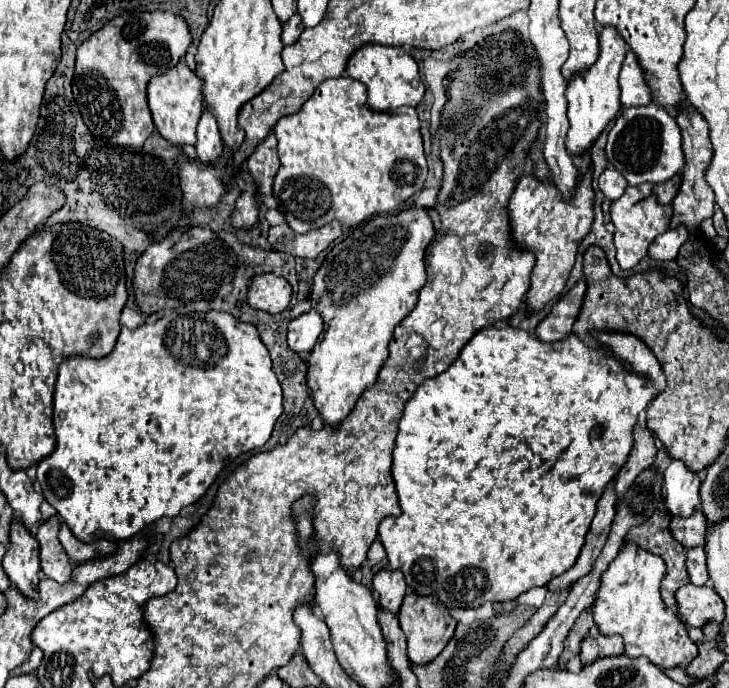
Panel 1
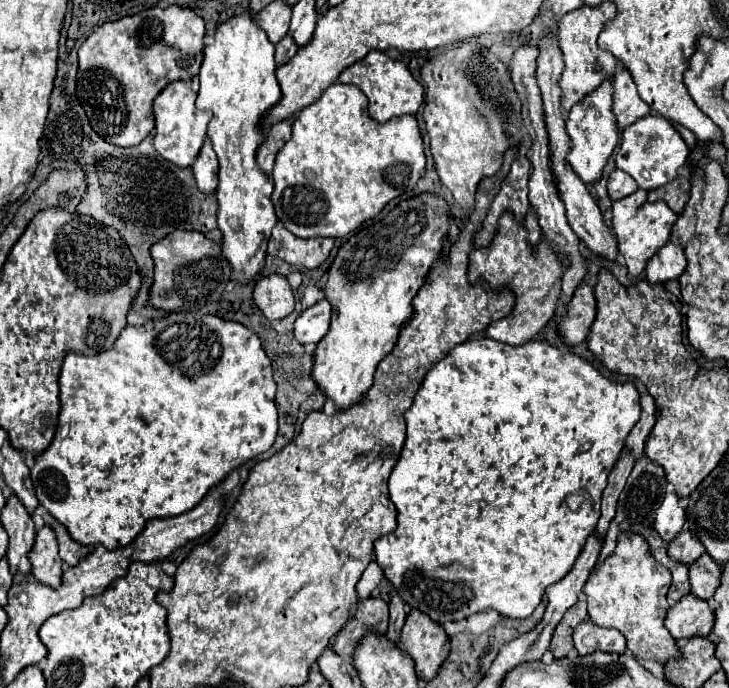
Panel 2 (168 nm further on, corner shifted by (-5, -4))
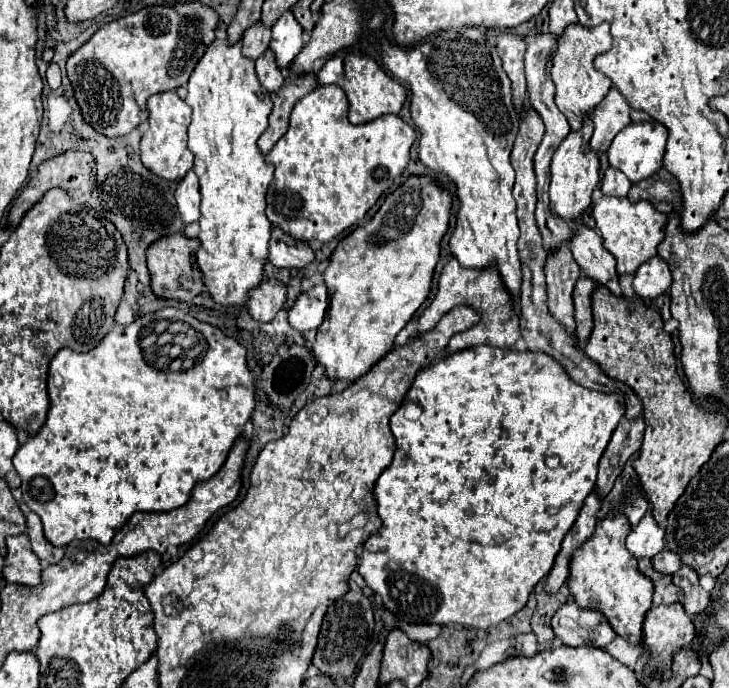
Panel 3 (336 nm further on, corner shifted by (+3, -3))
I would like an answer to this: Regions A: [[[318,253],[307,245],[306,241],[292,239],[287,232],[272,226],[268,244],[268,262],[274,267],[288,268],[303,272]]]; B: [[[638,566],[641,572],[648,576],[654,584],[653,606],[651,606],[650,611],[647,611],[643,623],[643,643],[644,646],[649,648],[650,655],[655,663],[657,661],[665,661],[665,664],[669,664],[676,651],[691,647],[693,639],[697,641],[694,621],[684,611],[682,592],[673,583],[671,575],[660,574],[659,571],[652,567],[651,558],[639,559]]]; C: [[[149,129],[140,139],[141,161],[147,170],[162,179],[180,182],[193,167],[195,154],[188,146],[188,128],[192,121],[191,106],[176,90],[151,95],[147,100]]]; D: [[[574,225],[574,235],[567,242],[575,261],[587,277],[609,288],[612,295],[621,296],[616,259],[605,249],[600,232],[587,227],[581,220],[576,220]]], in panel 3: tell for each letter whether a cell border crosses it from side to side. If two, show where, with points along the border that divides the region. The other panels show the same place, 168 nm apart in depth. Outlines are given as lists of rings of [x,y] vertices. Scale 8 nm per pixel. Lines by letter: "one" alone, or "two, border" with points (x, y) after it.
A: one
B: two, border (681, 602), (676, 600), (670, 604), (653, 606)
C: one
D: one

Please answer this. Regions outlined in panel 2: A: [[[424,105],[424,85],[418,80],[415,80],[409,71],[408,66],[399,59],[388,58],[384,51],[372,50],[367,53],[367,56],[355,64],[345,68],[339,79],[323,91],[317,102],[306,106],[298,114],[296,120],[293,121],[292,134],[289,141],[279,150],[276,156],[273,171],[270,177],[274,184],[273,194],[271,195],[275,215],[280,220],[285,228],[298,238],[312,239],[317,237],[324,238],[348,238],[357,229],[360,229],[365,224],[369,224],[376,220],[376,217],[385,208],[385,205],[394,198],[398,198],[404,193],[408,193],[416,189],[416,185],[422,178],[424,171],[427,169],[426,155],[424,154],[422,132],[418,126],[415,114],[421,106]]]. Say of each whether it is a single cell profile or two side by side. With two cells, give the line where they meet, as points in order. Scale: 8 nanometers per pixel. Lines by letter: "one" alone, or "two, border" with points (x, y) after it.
A: two, border (338, 81), (352, 83), (366, 97), (368, 115), (378, 122), (406, 113), (414, 115)

